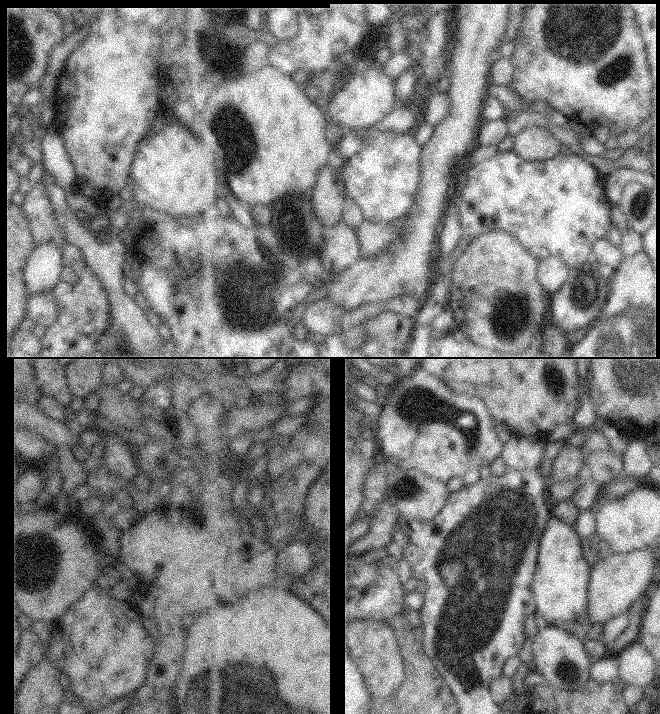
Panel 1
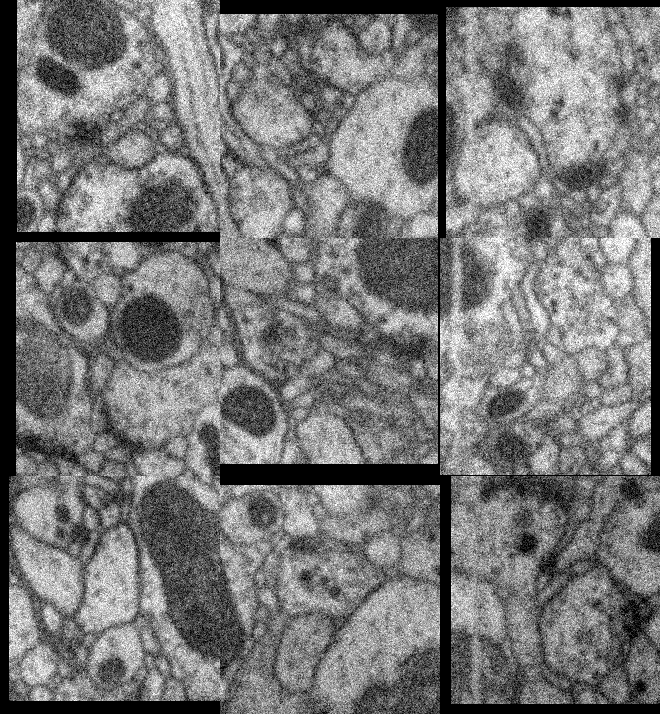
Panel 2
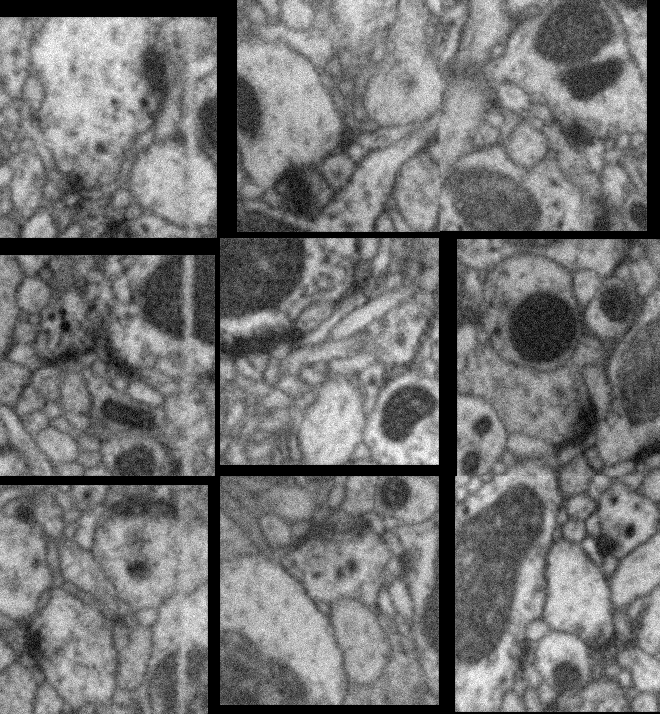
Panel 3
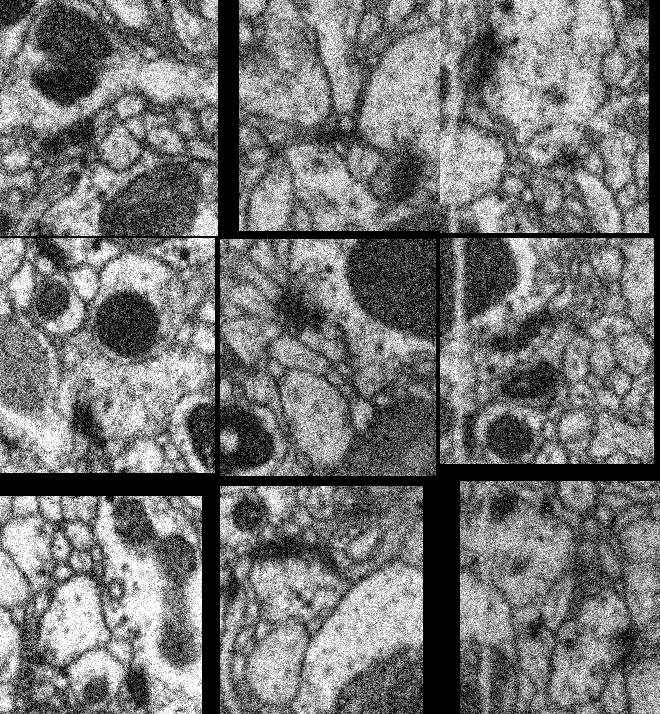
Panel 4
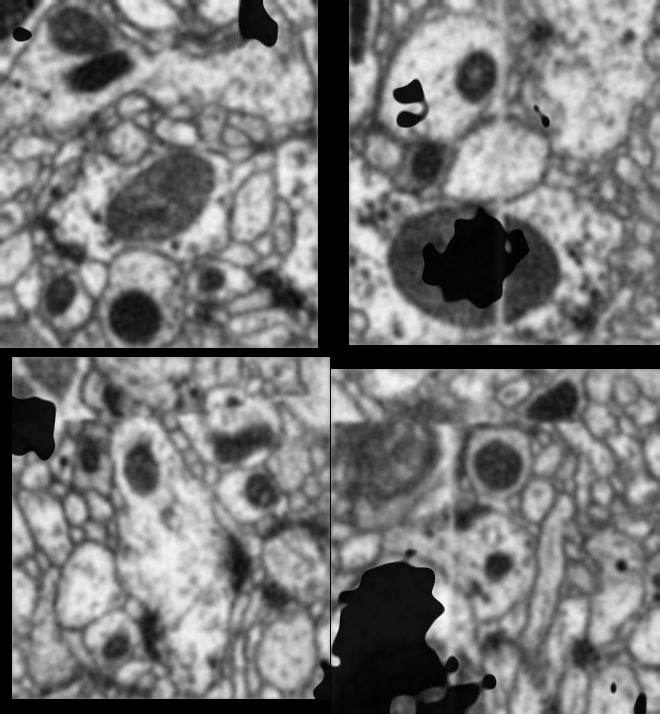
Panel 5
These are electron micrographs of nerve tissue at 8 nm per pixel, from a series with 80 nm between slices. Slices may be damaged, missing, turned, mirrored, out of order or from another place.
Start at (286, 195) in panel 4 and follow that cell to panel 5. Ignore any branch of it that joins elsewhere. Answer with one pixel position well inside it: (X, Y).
(249, 216)

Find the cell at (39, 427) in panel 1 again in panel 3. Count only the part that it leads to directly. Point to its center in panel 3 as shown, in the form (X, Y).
(59, 448)

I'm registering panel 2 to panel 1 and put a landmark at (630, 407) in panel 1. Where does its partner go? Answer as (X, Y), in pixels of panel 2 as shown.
(51, 423)

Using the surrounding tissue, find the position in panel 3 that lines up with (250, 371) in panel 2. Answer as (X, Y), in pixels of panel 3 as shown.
(406, 371)

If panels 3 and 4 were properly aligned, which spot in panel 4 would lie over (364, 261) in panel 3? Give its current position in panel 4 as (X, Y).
(290, 274)

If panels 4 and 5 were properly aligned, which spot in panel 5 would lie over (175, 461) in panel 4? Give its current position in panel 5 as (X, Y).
(176, 450)

